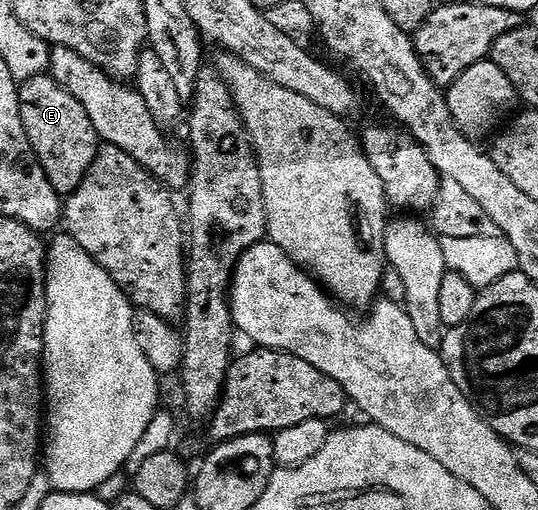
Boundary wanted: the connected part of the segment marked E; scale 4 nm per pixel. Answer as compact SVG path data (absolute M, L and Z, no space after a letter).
M51 75L35 77L29 81L21 81L19 82L19 87L22 127L26 127L26 135L30 139L30 147L34 147L34 155L38 155L38 163L42 163L42 171L46 171L46 179L50 179L50 187L54 187L54 191L60 194L61 198L67 199L72 196L74 191L78 191L78 187L82 187L82 179L86 179L86 175L96 158L96 152L102 144L100 136L94 131L94 123L90 123L90 115L86 115L86 107L82 107L82 103L78 103L78 99L74 99L74 95L70 95L68 89L63 89Z

